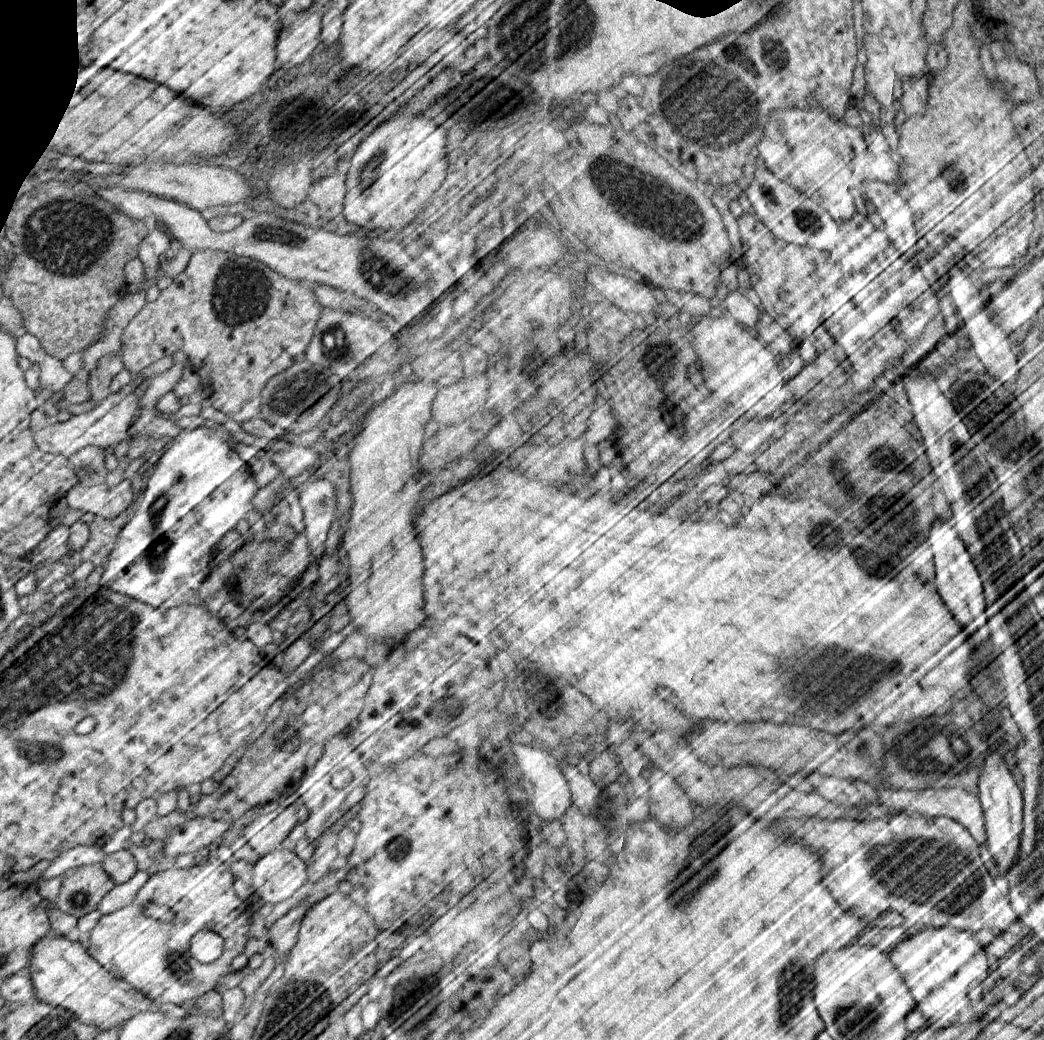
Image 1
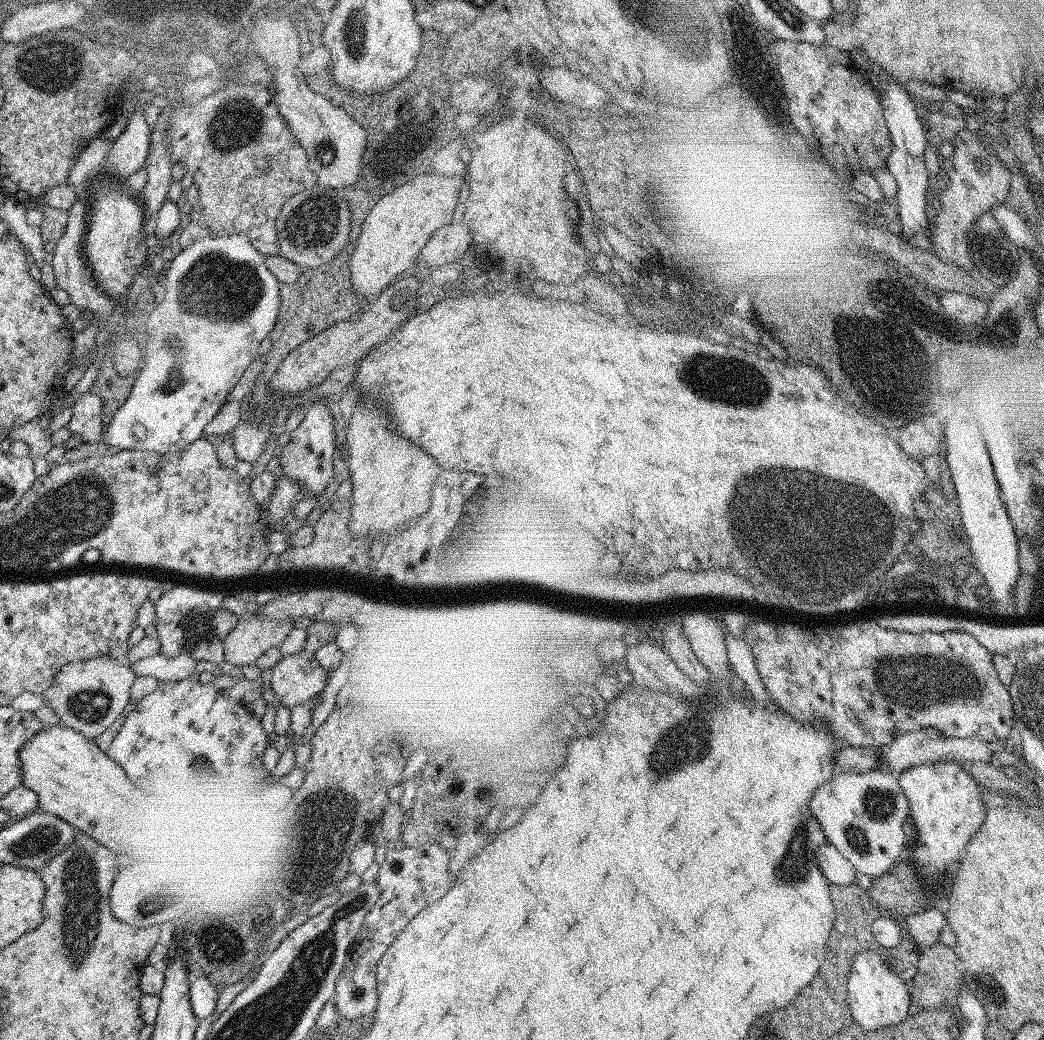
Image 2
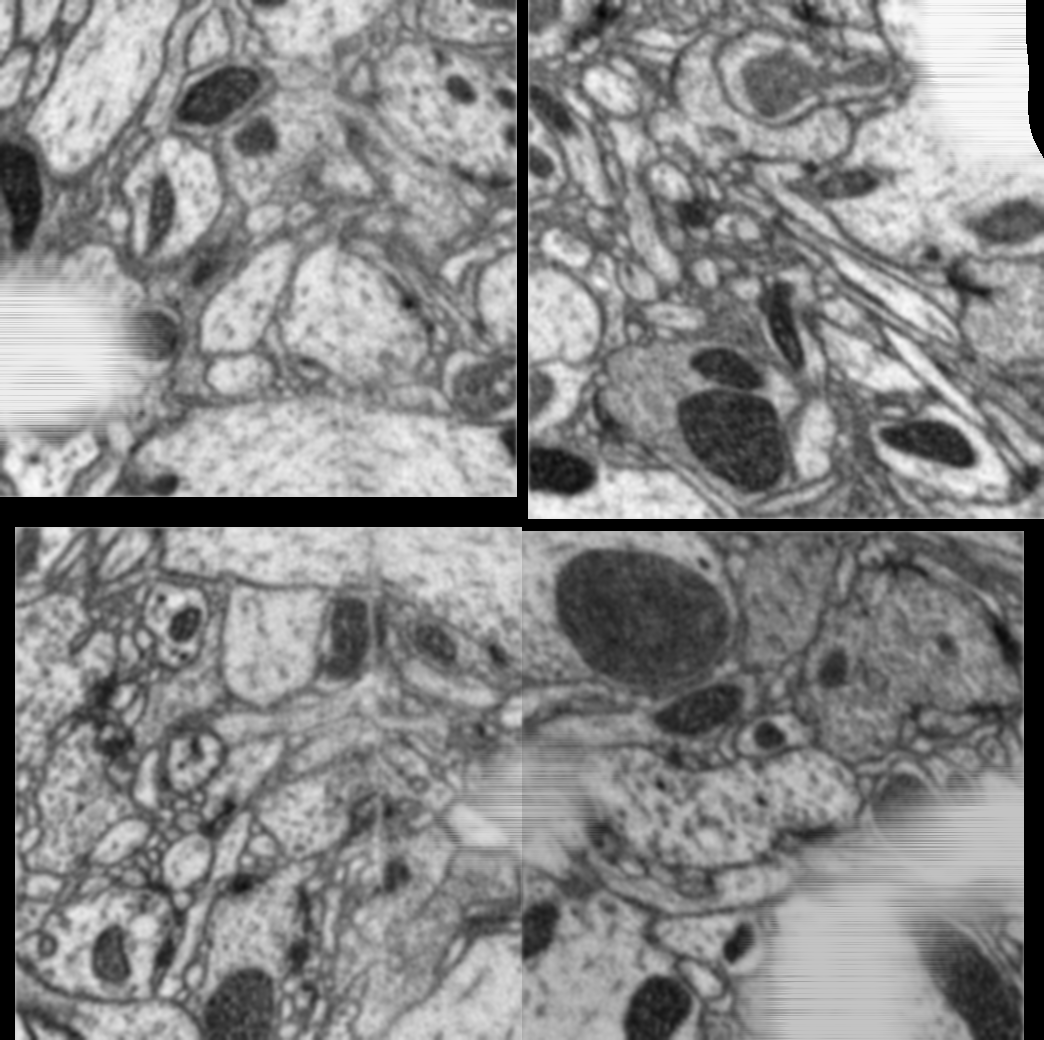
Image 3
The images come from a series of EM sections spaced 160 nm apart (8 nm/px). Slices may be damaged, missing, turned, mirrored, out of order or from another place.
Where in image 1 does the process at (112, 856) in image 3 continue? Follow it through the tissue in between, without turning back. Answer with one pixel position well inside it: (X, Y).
(266, 836)

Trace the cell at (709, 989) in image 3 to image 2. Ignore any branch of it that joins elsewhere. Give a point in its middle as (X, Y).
(840, 871)

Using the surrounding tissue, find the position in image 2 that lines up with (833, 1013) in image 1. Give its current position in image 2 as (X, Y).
(849, 823)

